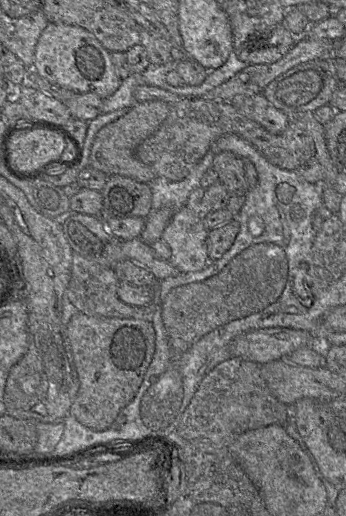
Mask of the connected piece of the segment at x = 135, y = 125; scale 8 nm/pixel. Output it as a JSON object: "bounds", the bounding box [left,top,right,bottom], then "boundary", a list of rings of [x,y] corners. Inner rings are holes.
{"bounds":[89,100,170,184],"boundary":[[[160,100],[134,104],[125,115],[97,132],[91,148],[89,166],[102,171],[107,176],[121,175],[148,184],[156,175],[149,166],[136,158],[135,150],[160,127],[169,110],[170,104]]]}

